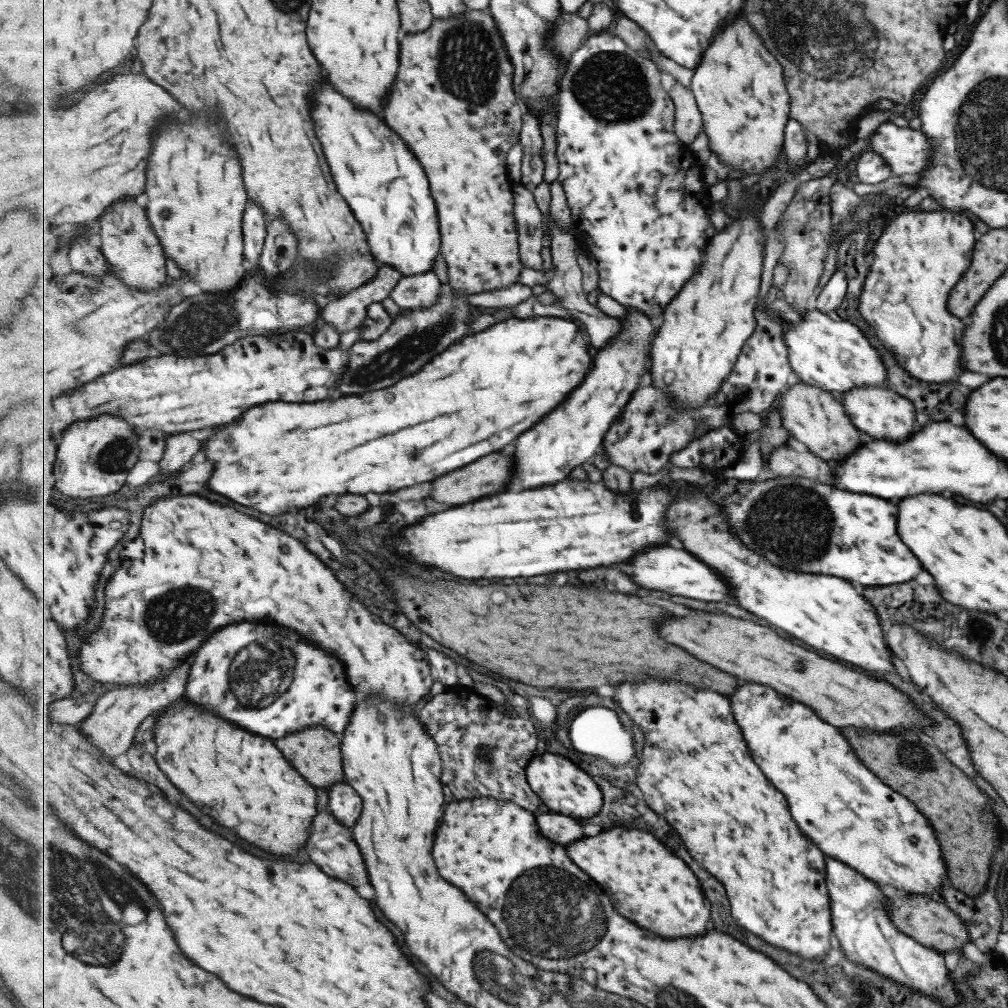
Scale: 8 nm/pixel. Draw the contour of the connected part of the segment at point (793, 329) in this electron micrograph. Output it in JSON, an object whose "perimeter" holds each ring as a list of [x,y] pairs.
{"perimeter":[[[817,309],[805,311],[799,319],[791,316],[787,319],[791,327],[784,333],[784,338],[796,380],[838,395],[853,390],[853,387],[886,386],[887,370],[881,357],[851,321]]]}

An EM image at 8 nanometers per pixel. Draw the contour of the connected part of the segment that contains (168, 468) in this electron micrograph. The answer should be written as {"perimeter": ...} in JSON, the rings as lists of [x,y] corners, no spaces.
{"perimeter":[[[193,432],[175,433],[167,438],[167,450],[163,460],[160,460],[159,473],[174,474],[180,468],[183,468],[187,462],[193,460],[193,456],[203,448],[203,440],[197,440]]]}

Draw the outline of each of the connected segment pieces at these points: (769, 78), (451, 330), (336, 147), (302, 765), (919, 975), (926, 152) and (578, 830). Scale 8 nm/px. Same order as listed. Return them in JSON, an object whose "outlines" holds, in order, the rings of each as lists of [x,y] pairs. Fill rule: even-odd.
{"outlines":[[[[741,13],[737,19],[729,21],[729,25],[727,25],[727,27],[723,27],[723,29],[717,33],[717,37],[713,39],[713,43],[711,43],[709,49],[705,51],[701,65],[693,70],[691,88],[694,92],[695,98],[697,99],[698,107],[703,117],[704,131],[709,138],[710,151],[717,153],[717,155],[719,155],[725,163],[731,165],[733,169],[744,172],[742,177],[750,174],[761,174],[761,176],[764,177],[761,180],[763,181],[765,179],[765,171],[763,171],[763,169],[768,167],[769,170],[777,168],[777,166],[779,166],[779,163],[777,163],[777,160],[779,160],[779,154],[781,154],[781,150],[785,150],[785,133],[787,130],[787,123],[789,123],[792,118],[792,96],[786,84],[784,66],[779,64],[779,62],[771,56],[771,52],[767,50],[767,46],[761,42],[761,35],[755,31],[755,27],[751,25],[751,21],[747,19],[744,13]]],[[[449,282],[444,283],[441,287],[441,297],[439,297],[437,305],[419,309],[402,309],[389,330],[377,341],[361,341],[354,344],[351,348],[353,364],[349,364],[349,376],[345,378],[345,384],[341,384],[341,390],[347,392],[347,394],[365,394],[365,392],[373,392],[373,390],[393,386],[403,376],[417,374],[431,358],[445,352],[449,346],[461,341],[467,334],[472,335],[471,322],[478,315],[478,312],[476,306],[470,305],[469,296],[471,296],[471,293],[457,291],[457,289],[451,287]]],[[[326,73],[319,85],[313,89],[313,120],[317,136],[321,140],[324,154],[336,181],[339,192],[352,206],[353,213],[364,229],[372,255],[380,262],[397,268],[403,276],[423,274],[432,271],[437,254],[442,254],[442,235],[436,198],[432,195],[431,181],[419,158],[411,152],[405,139],[381,119],[377,113],[359,107],[353,99],[343,95]]],[[[311,725],[283,737],[277,746],[314,787],[328,790],[331,785],[346,780],[342,740],[341,734],[323,725]]],[[[831,857],[825,860],[825,872],[829,872],[829,900],[833,900],[833,934],[849,959],[865,964],[878,975],[913,986],[946,1007],[958,1003],[955,981],[945,968],[941,953],[919,944],[893,926],[887,914],[887,898],[873,882]]],[[[881,122],[865,139],[866,147],[887,164],[893,175],[916,178],[917,173],[931,165],[933,146],[921,130]]],[[[541,814],[537,818],[541,832],[549,836],[551,840],[557,840],[559,844],[571,844],[579,838],[583,838],[583,828],[575,818],[563,816],[563,814]]]]}

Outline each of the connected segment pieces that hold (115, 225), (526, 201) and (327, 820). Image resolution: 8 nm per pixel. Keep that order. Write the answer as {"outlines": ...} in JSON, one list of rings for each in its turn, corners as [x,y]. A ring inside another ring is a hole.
{"outlines":[[[[125,198],[113,204],[113,208],[109,208],[99,220],[101,249],[111,270],[129,287],[145,292],[159,289],[169,280],[165,249],[149,218],[147,210],[139,206],[135,198]]],[[[523,184],[515,185],[517,233],[520,237],[520,254],[524,268],[543,270],[543,212],[536,204],[534,192]]],[[[331,809],[321,810],[315,816],[313,821],[311,837],[305,848],[308,860],[320,865],[329,876],[337,876],[341,880],[351,882],[355,888],[357,885],[363,885],[370,882],[368,868],[365,864],[365,858],[360,850],[360,845],[354,836],[353,828],[343,824],[333,815]]]]}

